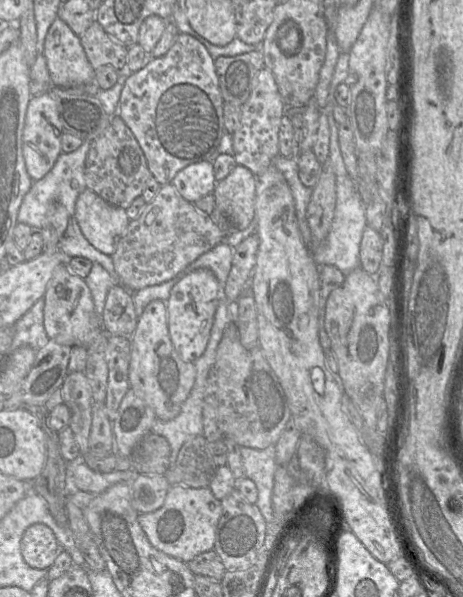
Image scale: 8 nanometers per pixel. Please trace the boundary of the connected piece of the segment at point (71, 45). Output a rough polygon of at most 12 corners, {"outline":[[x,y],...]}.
{"outline":[[59,17],[43,54],[53,86],[95,83],[80,36]]}

